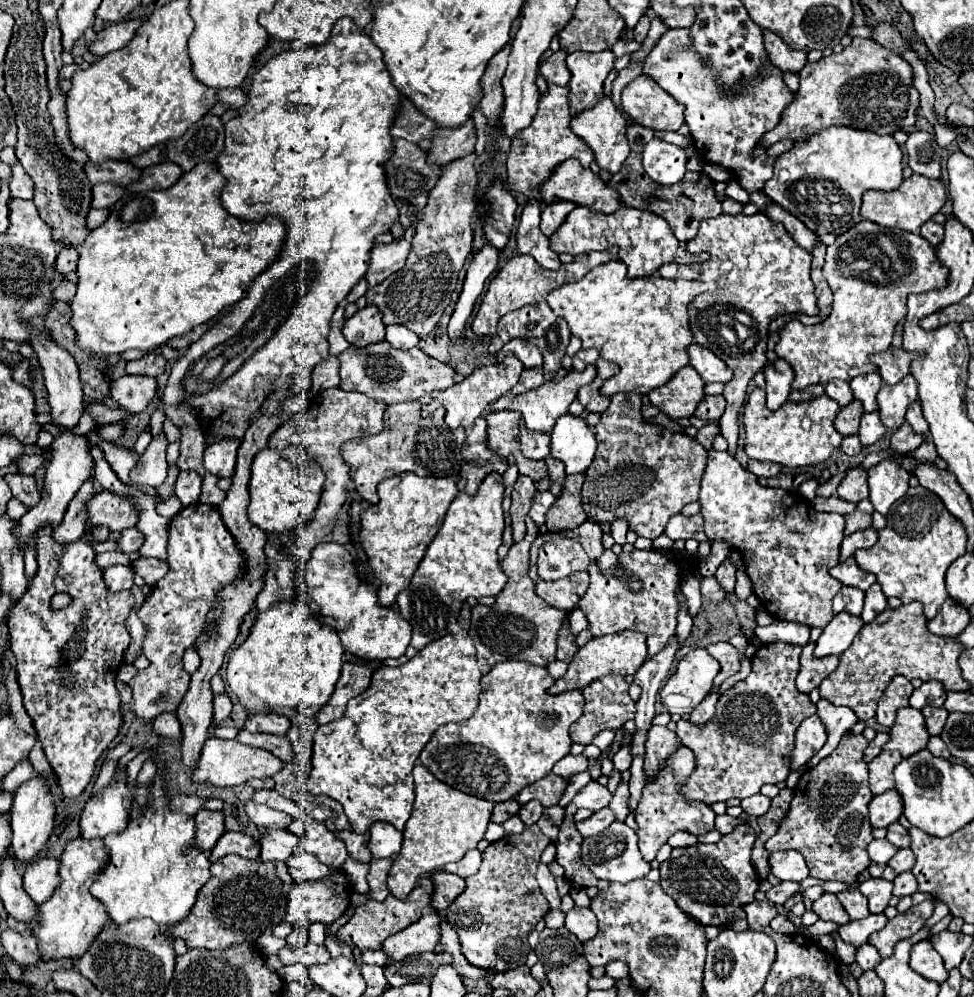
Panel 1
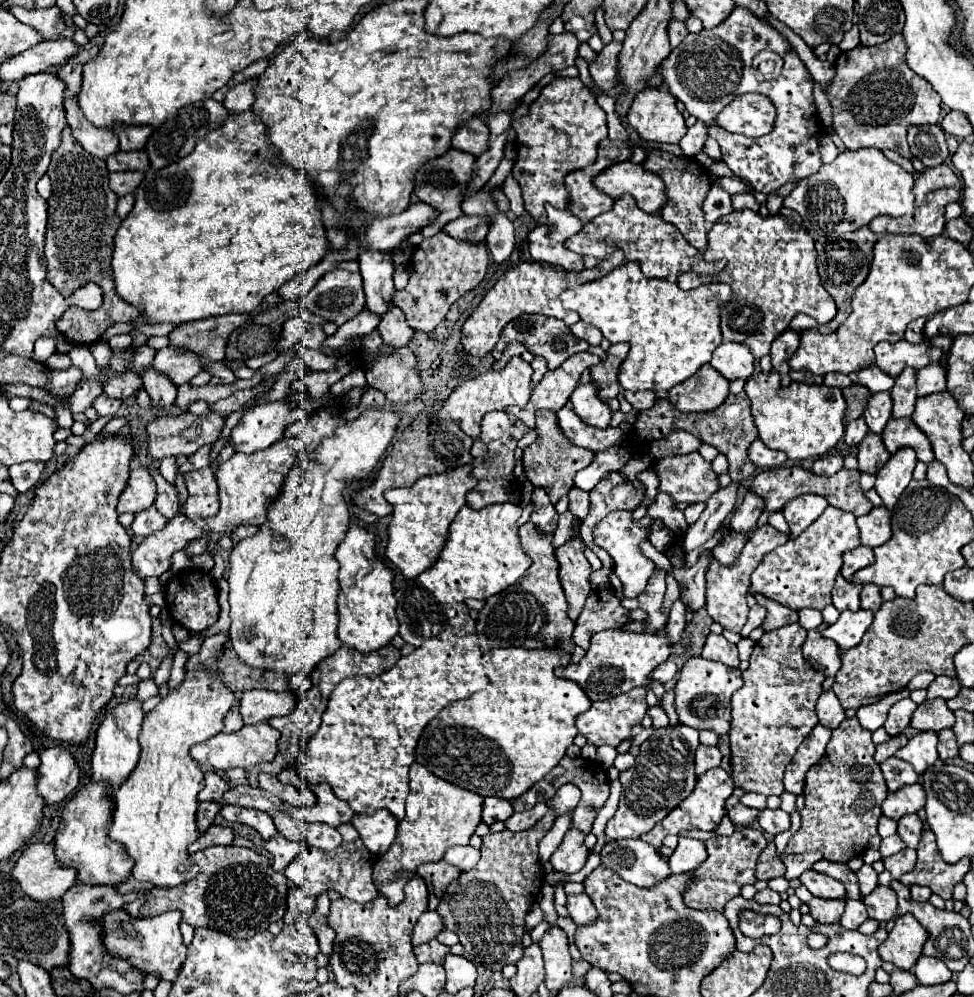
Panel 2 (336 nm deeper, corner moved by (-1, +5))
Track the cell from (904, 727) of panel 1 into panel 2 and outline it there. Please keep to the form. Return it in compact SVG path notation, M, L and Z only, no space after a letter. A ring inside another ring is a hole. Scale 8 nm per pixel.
M919 732L909 740L907 746L897 750L897 758L909 762L917 774L923 774L929 766L937 762L937 734L935 732Z

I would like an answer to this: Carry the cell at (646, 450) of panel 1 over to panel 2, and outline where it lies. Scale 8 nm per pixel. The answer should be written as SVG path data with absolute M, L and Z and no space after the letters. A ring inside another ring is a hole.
M699 452L663 458L653 468L661 478L659 490L667 492L675 502L707 502L719 490L711 462L703 460Z

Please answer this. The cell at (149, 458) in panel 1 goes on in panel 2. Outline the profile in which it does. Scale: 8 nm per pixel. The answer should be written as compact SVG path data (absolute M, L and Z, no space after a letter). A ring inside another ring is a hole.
M147 366L147 370L143 372L143 386L155 406L169 406L175 402L177 396L175 384L171 384L171 380L163 376L163 372L155 372L153 366Z

